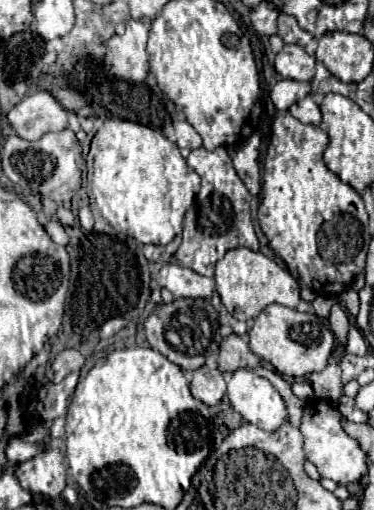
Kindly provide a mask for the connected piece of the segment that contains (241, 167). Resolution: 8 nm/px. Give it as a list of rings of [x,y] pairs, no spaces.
[[[253,134],[251,138],[247,138],[245,146],[239,148],[233,154],[233,168],[237,172],[237,176],[243,180],[243,184],[247,186],[247,190],[251,194],[259,194],[261,190],[261,178],[259,178],[259,164],[257,164],[257,148],[259,148],[261,138],[257,134]]]

